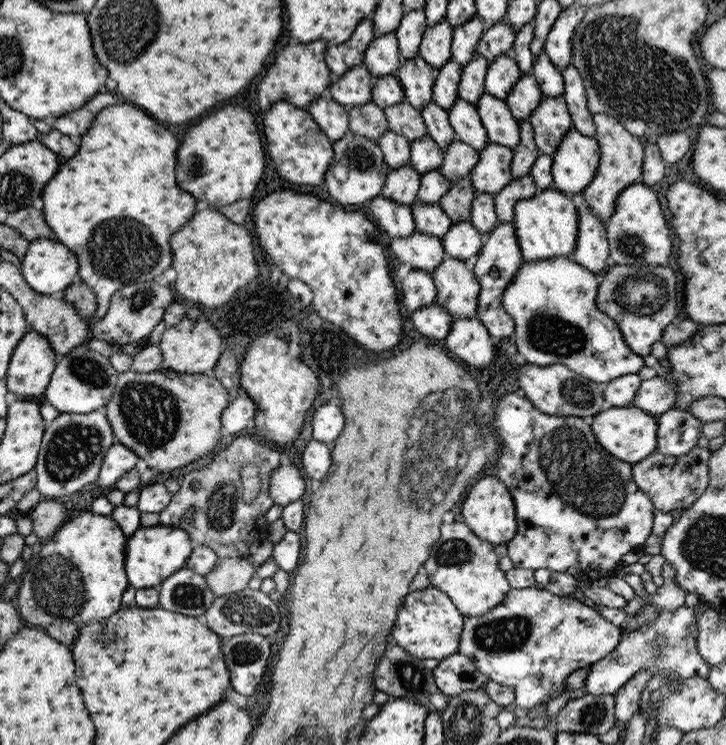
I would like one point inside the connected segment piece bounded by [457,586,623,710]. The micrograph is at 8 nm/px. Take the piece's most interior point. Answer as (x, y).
(532, 641)

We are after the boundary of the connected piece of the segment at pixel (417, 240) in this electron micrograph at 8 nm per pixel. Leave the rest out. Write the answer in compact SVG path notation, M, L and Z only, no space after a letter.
M413 232L407 238L388 240L389 247L400 264L408 264L413 270L431 273L446 257L441 241L435 236Z

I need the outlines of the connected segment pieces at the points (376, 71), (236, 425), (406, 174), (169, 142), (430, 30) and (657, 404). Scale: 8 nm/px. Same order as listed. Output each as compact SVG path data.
M395 32L389 34L376 34L367 44L363 52L362 65L370 72L371 76L393 75L400 65L401 56L397 48Z
M238 393L238 398L233 399L221 414L221 434L223 439L229 439L229 436L241 435L253 420L256 406L253 401L242 393Z
M410 164L399 166L390 170L385 178L380 196L407 206L416 200L416 194L420 188L420 176L416 174Z
M117 104L115 106L105 106L105 110L97 114L97 118L91 124L89 132L85 136L81 136L81 144L79 144L77 154L73 158L69 158L67 162L63 162L59 166L59 170L57 170L57 176L53 176L53 180L49 180L49 183L42 188L41 197L37 205L41 206L41 213L43 213L45 223L53 231L55 240L65 245L77 258L77 281L85 283L97 297L97 310L95 310L94 316L90 319L92 322L97 322L99 318L103 318L103 314L107 312L109 307L109 299L119 288L123 288L127 284L137 284L137 282L160 281L161 272L172 266L169 238L181 226L185 226L189 222L189 218L195 214L195 200L193 200L193 196L189 192L183 192L183 190L179 190L175 186L175 162L177 162L175 160L175 152L177 152L177 146L179 146L179 142L175 140L175 136L167 128L155 124L155 120L145 116L141 110L137 110L133 106L129 108L129 106L117 106Z
M445 18L433 26L426 26L418 46L419 56L435 70L441 68L447 60L452 59L451 36L452 28Z
M655 376L640 382L631 405L627 406L637 407L657 417L666 410L674 408L677 394L675 385L669 379Z

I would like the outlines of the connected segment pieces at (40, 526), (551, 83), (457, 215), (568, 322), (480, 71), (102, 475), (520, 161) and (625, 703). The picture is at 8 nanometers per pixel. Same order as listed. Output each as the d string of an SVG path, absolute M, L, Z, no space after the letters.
M51 499L39 501L25 513L33 525L31 532L40 540L51 539L51 536L59 530L59 526L72 515L71 510L65 509L63 503L58 501Z
M544 52L533 54L533 64L529 74L536 80L544 96L557 98L563 94L563 77Z
M466 175L451 184L452 188L445 192L445 196L439 198L437 205L449 217L451 222L468 221L469 212L471 212L471 200L473 200L475 194L470 177Z
M570 258L523 262L502 292L501 306L512 318L514 344L517 352L524 356L525 363L540 367L563 364L579 376L596 383L607 383L623 374L637 374L644 366L642 356L629 350L615 321L595 307L597 286L599 277Z
M473 54L471 60L462 67L459 84L457 84L457 96L469 104L477 104L481 94L485 92L483 80L487 70L488 62L483 56Z
M113 443L101 461L96 480L97 486L104 487L106 490L110 489L120 476L135 467L138 460L139 458L129 448L119 443Z
M519 121L518 124L520 140L518 146L515 146L515 149L512 150L513 156L511 156L510 164L510 176L513 179L530 176L529 168L539 155L531 126L527 121Z
M640 671L612 694L615 702L613 703L615 721L627 722L633 713L639 710L639 698L648 680L650 675L646 671Z

